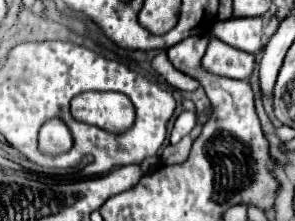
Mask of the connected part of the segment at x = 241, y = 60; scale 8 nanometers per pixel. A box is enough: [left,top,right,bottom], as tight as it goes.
[201,34,255,80]

